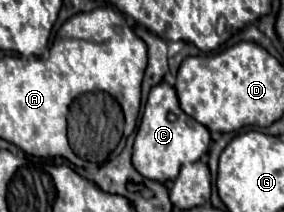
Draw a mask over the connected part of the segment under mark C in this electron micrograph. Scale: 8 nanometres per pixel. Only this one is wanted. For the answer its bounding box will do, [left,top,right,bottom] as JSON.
[132,81,212,183]

